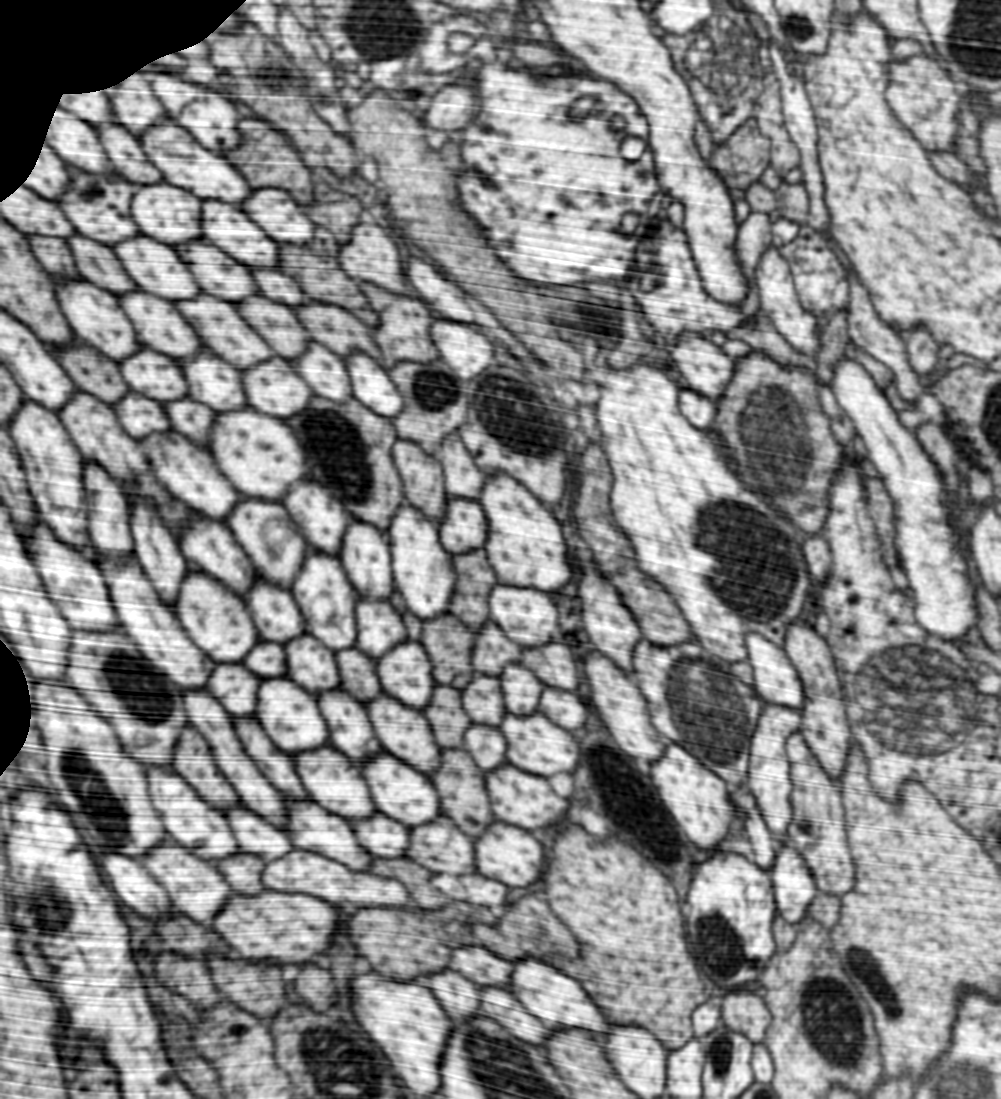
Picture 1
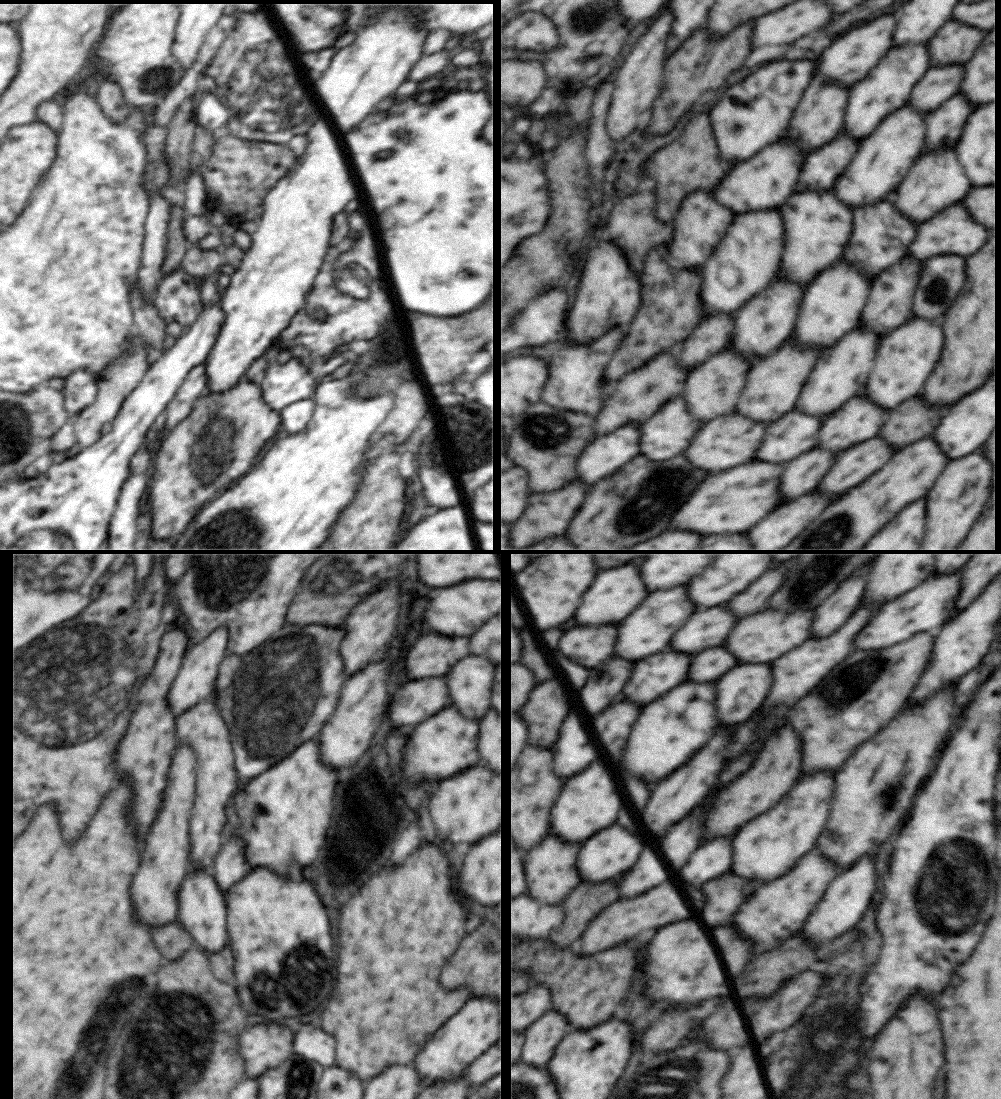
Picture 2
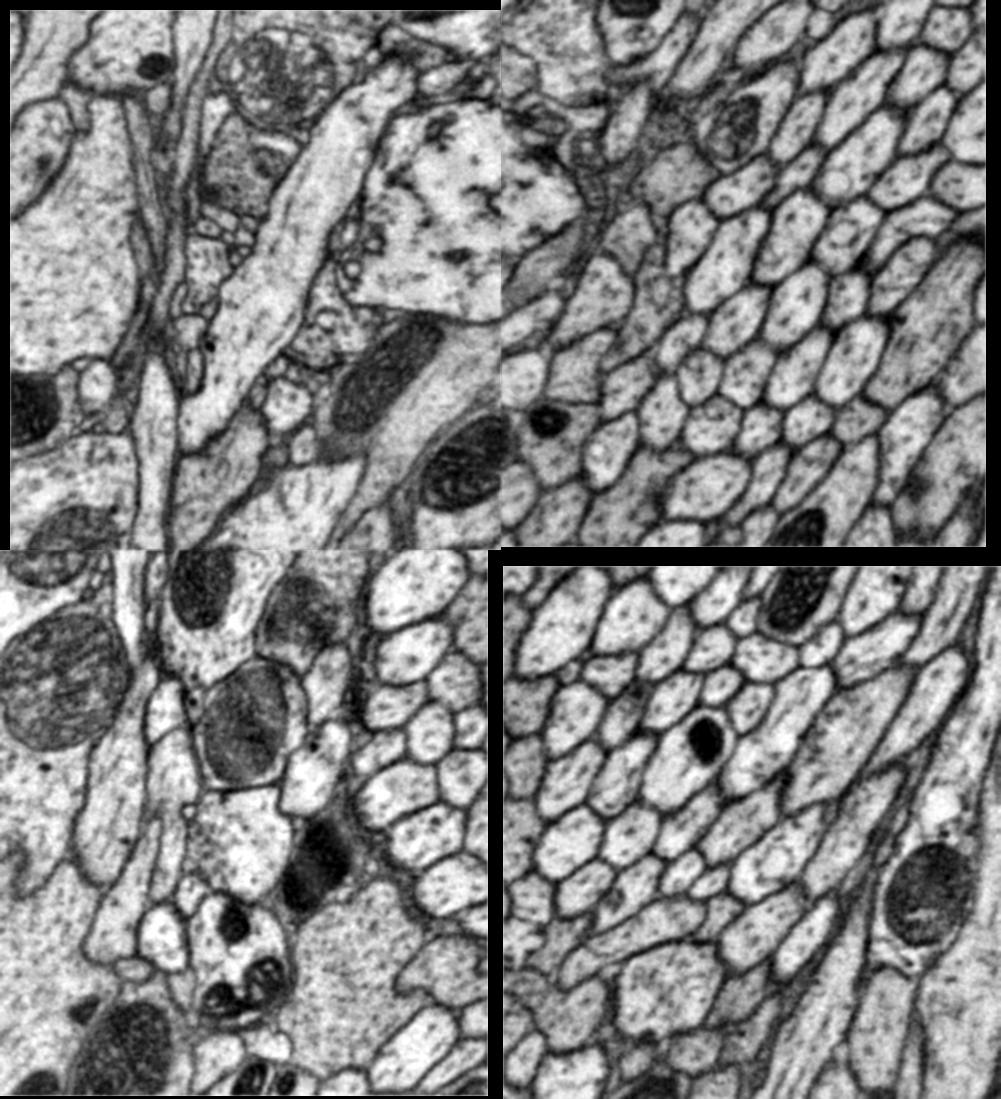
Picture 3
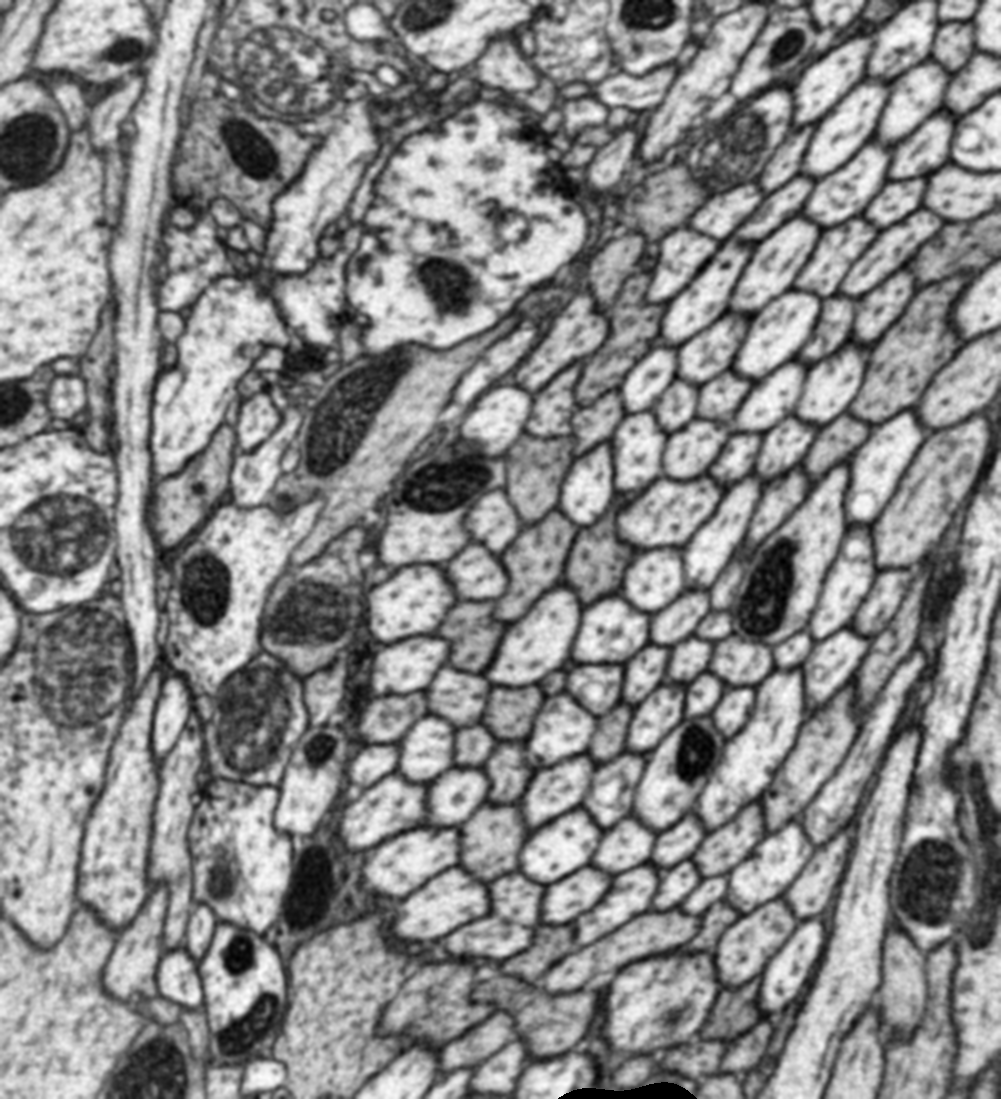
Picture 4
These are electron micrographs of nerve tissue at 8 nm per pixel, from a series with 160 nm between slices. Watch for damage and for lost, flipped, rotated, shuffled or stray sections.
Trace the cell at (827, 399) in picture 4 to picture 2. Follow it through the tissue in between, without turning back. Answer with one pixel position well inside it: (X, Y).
(908, 357)

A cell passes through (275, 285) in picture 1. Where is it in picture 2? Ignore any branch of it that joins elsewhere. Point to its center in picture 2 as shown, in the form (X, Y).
(715, 336)

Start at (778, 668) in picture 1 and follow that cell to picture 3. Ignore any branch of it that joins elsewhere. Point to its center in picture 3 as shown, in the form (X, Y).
(166, 710)

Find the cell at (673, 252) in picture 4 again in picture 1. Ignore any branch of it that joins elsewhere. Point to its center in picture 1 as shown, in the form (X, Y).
(275, 213)

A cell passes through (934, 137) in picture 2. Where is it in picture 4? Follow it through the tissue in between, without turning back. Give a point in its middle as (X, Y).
(927, 150)

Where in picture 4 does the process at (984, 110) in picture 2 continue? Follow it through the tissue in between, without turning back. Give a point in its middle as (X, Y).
(994, 136)

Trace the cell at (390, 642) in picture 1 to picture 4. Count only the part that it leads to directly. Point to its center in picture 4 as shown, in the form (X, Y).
(597, 688)

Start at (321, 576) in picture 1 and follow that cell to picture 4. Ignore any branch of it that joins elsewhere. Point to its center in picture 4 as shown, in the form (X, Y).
(646, 671)

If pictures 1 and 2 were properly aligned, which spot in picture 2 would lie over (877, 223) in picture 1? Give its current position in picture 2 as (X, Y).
(105, 257)

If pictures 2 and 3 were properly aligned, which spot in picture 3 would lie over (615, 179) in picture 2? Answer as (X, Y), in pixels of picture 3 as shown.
(624, 181)

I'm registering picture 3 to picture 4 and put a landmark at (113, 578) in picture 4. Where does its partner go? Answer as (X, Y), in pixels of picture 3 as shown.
(99, 590)

